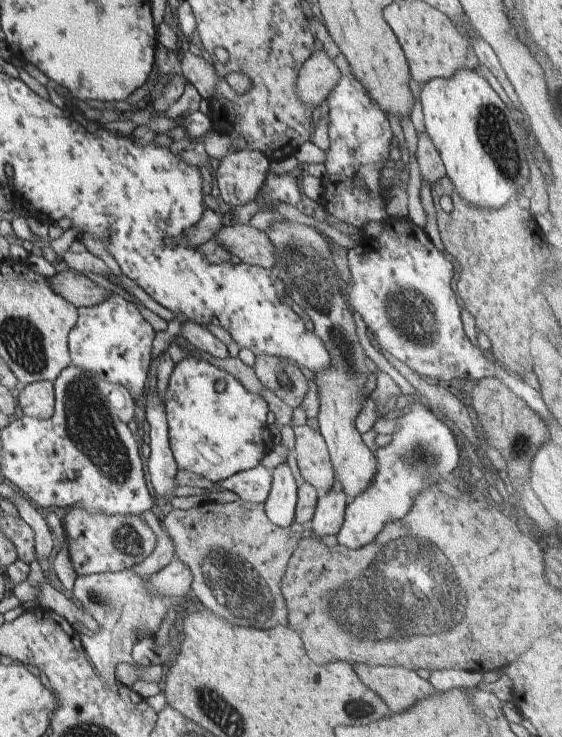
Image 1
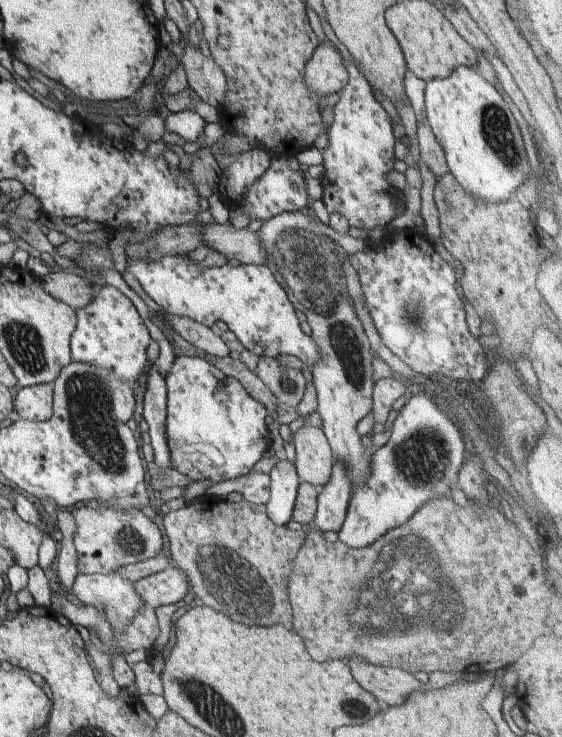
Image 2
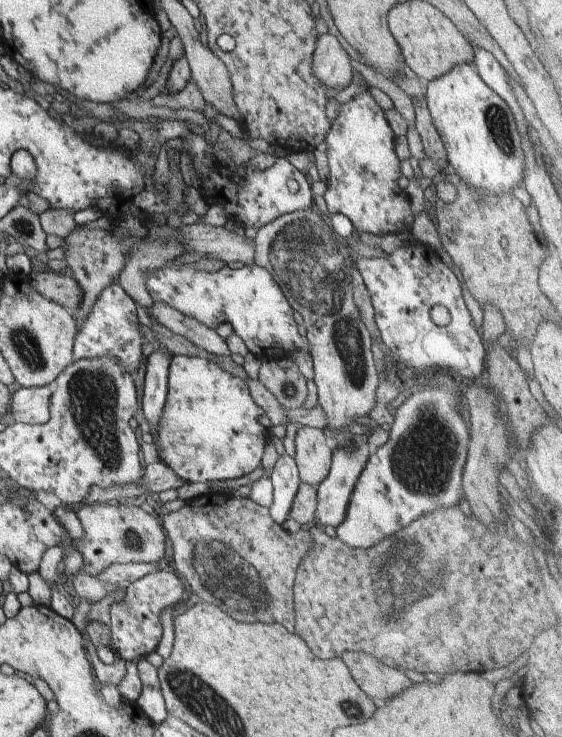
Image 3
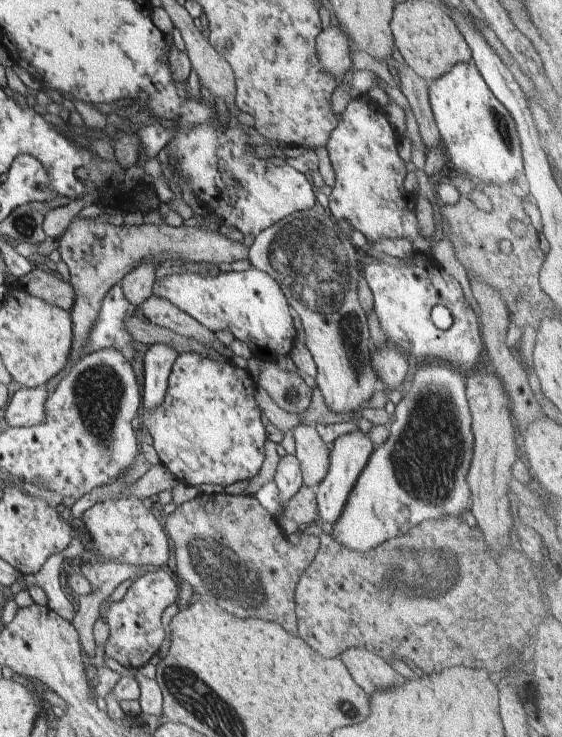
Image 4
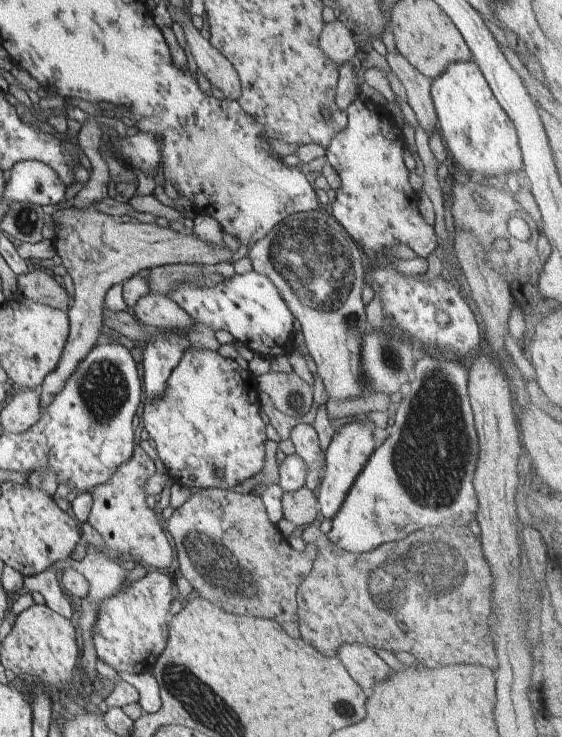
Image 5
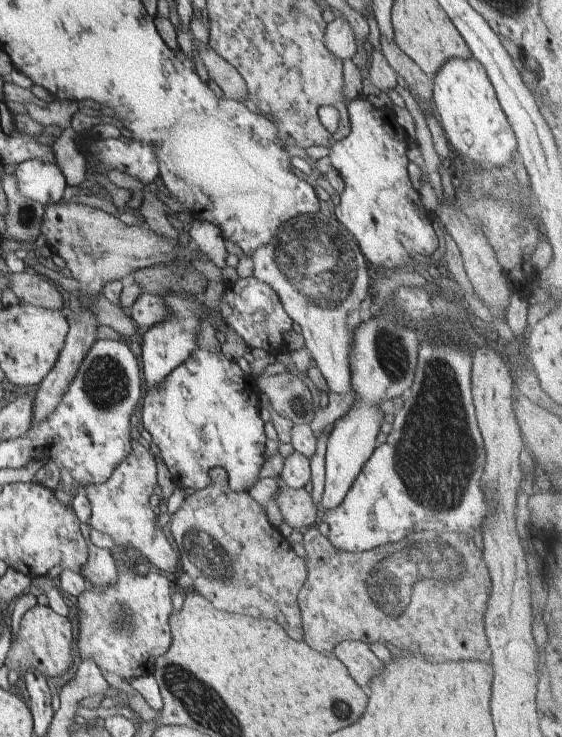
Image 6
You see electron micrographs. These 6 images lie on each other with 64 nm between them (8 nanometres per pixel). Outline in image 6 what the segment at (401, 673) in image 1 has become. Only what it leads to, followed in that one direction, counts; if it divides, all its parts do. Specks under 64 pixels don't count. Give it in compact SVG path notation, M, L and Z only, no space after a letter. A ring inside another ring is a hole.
M342 641L333 648L332 654L366 692L370 679L383 667L380 659L370 650L369 643L362 641Z

